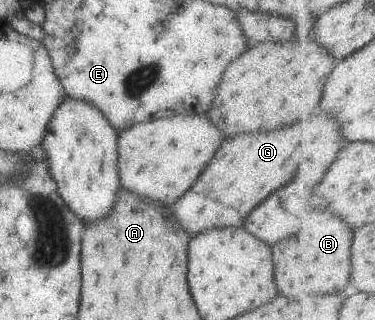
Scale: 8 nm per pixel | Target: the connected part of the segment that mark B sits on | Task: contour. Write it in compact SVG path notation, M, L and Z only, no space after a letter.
M311 212L309 232L307 224L301 224L301 232L295 232L287 240L273 244L273 278L279 294L287 298L315 296L315 294L333 294L341 292L351 280L351 244L353 230L351 226L333 216L333 212Z

